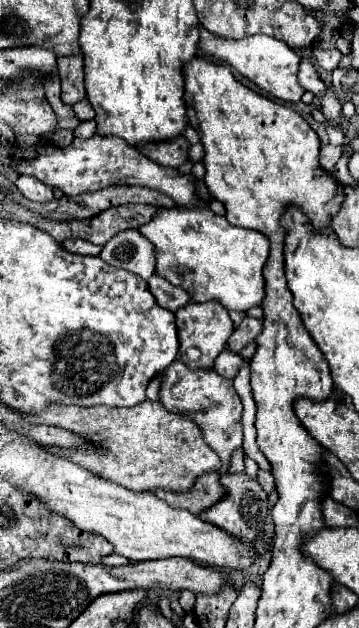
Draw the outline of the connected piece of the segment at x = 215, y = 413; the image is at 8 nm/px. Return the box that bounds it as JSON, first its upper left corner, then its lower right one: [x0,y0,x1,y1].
[158,360,242,468]

